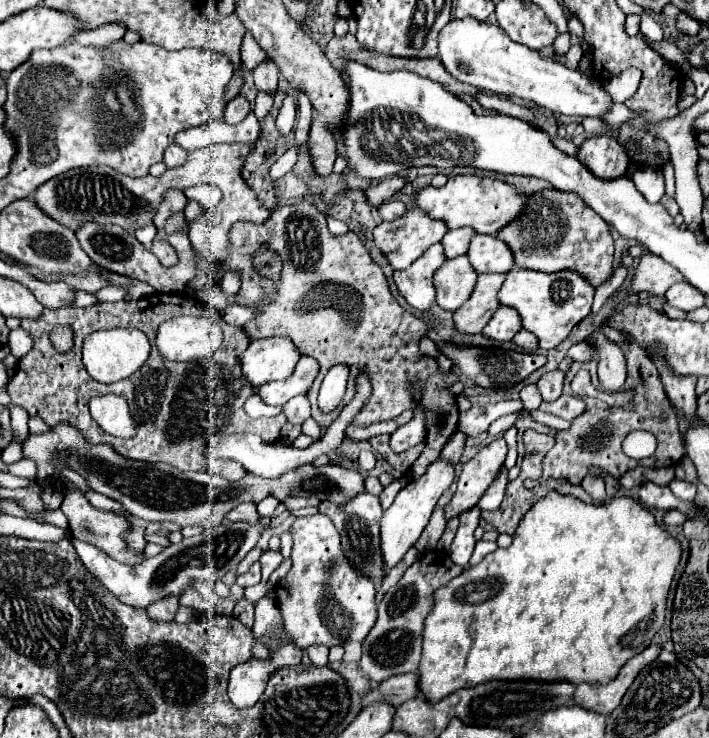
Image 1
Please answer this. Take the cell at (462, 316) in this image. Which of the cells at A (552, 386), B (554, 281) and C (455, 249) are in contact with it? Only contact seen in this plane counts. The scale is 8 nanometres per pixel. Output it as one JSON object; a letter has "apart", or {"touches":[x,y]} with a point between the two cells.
{"A":"apart","B":{"touches":[499,290]},"C":"apart"}

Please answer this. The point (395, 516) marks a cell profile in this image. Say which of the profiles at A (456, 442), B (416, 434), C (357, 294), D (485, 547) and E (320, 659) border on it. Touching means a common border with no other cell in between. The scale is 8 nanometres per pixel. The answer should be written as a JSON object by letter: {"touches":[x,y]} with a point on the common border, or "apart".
{"A":{"touches":[448,461]},"B":"apart","C":{"touches":[427,468]},"D":"apart","E":"apart"}

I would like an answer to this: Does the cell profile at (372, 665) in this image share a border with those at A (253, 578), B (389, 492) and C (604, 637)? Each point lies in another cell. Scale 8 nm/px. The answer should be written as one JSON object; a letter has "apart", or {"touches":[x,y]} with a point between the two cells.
{"A":"apart","B":"apart","C":{"touches":[427,615]}}

